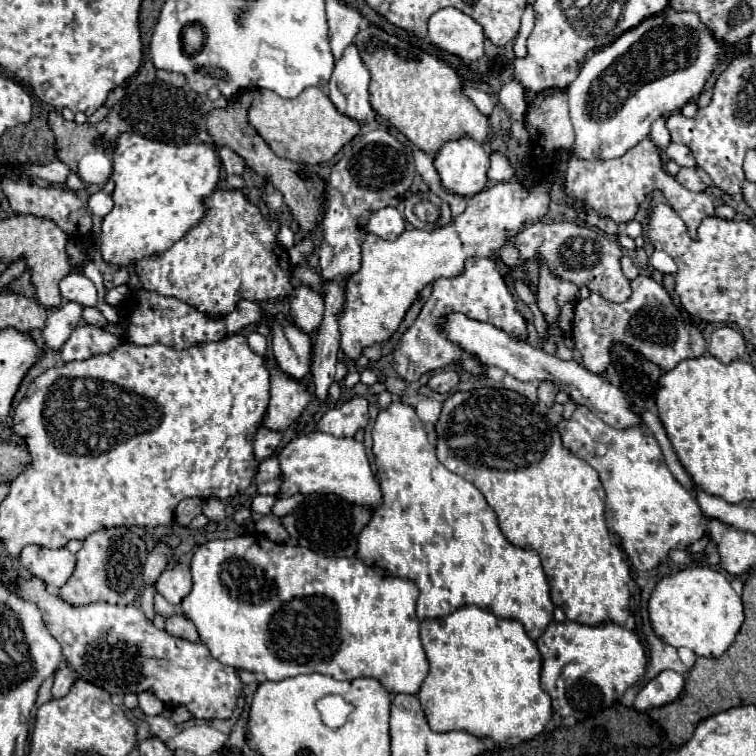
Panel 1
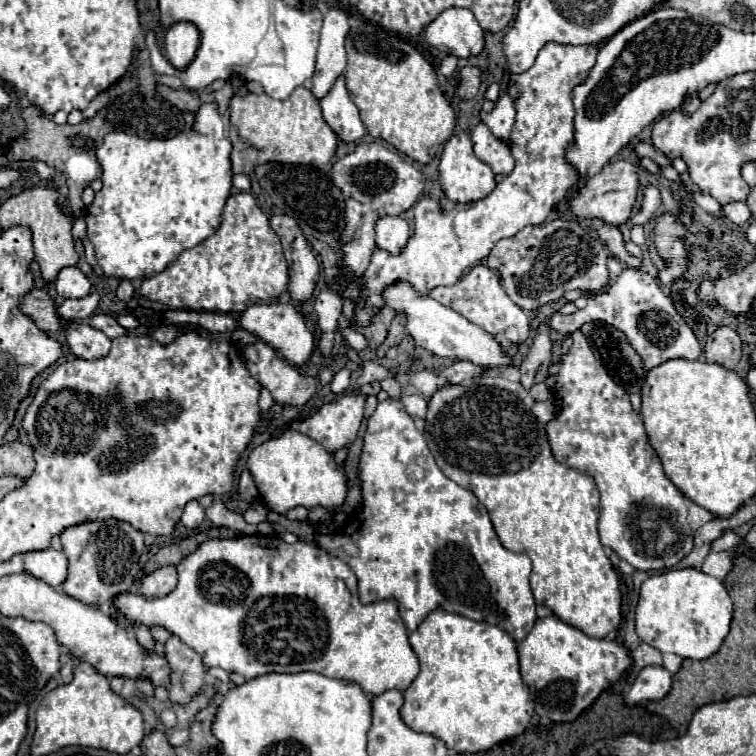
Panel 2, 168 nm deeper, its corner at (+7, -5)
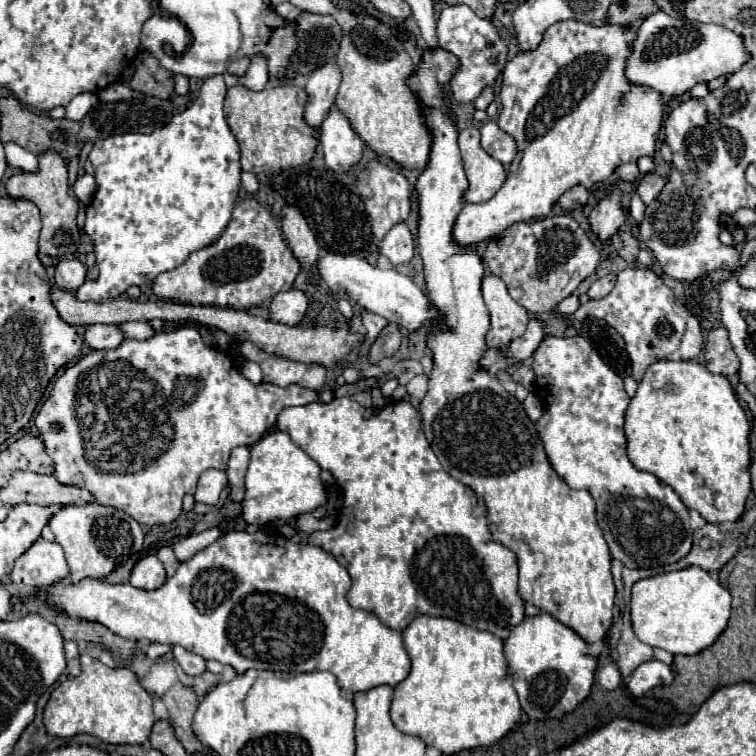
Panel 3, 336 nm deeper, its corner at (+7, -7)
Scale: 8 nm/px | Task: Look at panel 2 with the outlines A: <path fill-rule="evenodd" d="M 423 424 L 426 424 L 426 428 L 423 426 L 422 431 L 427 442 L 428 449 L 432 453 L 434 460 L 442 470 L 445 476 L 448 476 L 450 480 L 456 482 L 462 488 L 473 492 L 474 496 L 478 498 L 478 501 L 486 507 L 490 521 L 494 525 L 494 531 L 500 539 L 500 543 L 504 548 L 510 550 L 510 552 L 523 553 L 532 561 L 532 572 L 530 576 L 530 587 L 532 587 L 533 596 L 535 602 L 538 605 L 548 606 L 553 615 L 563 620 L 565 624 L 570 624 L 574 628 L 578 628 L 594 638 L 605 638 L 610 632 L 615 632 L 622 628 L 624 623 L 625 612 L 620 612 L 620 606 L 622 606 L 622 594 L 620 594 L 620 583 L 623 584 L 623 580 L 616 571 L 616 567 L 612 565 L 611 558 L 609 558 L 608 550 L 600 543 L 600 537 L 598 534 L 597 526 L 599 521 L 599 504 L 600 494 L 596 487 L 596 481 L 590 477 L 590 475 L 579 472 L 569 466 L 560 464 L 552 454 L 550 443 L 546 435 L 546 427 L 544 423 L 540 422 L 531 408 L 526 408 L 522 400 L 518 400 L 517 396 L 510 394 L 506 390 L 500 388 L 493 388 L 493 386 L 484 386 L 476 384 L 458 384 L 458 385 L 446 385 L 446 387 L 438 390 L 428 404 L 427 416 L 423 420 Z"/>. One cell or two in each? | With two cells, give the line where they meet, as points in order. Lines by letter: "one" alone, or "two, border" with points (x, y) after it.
A: one

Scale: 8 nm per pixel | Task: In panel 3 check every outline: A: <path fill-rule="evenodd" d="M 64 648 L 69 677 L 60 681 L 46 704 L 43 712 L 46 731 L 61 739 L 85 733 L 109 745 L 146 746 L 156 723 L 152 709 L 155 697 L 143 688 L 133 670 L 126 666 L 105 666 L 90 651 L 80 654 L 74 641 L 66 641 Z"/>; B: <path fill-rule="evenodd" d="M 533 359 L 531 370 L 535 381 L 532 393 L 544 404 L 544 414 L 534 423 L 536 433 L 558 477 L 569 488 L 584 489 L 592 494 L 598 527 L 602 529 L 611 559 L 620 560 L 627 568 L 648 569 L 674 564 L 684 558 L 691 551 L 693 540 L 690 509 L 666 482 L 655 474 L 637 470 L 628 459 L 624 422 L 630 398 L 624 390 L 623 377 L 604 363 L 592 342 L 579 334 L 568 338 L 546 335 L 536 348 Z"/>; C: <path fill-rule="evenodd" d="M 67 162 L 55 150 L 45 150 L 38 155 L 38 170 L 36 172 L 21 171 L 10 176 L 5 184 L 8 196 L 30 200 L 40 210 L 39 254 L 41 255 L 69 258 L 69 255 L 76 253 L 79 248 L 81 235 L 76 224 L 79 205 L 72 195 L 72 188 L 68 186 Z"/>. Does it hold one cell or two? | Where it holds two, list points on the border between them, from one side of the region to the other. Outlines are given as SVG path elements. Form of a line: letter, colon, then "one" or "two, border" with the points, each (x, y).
A: two, border (81, 654), (78, 657), (80, 673), (69, 677)
B: one
C: one

